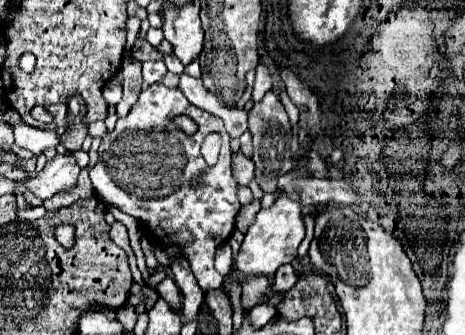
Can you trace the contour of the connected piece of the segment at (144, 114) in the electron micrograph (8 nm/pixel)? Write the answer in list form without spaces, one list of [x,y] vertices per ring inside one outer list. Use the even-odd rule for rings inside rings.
[[[151,84],[139,94],[139,100],[129,110],[129,114],[117,120],[115,130],[103,136],[99,146],[99,162],[91,170],[89,178],[95,192],[105,198],[107,204],[117,206],[121,212],[131,214],[143,222],[157,242],[179,244],[183,248],[181,254],[189,260],[197,284],[203,292],[221,288],[223,276],[215,270],[213,256],[217,246],[223,244],[233,232],[235,216],[241,208],[237,200],[239,184],[231,172],[229,134],[225,132],[221,118],[191,106],[179,88]],[[177,114],[191,116],[199,124],[199,130],[193,136],[175,130],[171,126],[171,118]],[[211,132],[219,132],[223,136],[219,160],[215,166],[207,166],[199,150]],[[199,172],[205,172],[205,176],[199,180],[199,186],[189,188],[189,180]]]

